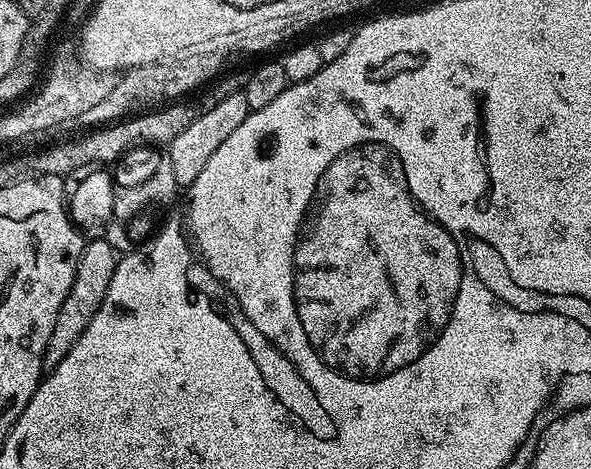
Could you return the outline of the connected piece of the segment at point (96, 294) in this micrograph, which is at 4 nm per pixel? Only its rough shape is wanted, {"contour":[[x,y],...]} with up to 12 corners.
{"contour":[[104,237],[84,244],[74,285],[46,341],[53,371],[86,333],[110,289],[117,248]]}

